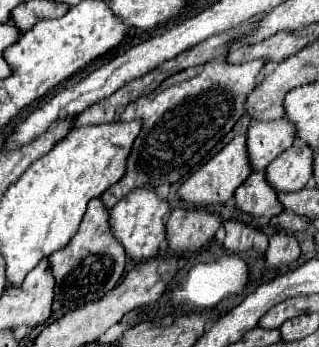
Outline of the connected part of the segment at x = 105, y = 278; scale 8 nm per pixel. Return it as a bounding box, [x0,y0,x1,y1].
[49,199,127,309]

